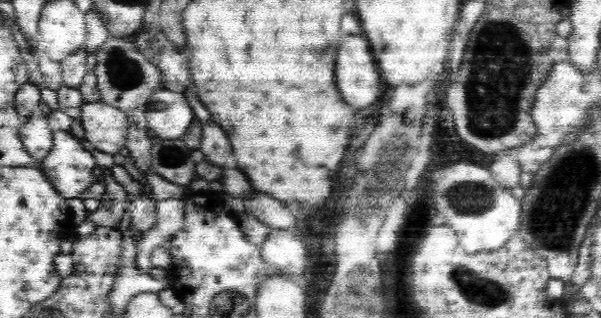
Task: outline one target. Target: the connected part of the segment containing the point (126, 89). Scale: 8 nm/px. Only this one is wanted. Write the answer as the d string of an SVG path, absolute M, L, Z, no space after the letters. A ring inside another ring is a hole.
M134 34L125 39L126 41L123 37L112 36L106 38L106 42L95 52L97 64L93 72L98 80L100 100L126 113L128 130L125 147L128 148L129 156L135 160L137 167L146 174L152 171L153 147L151 138L148 137L146 110L150 95L161 88L162 73L137 49Z

